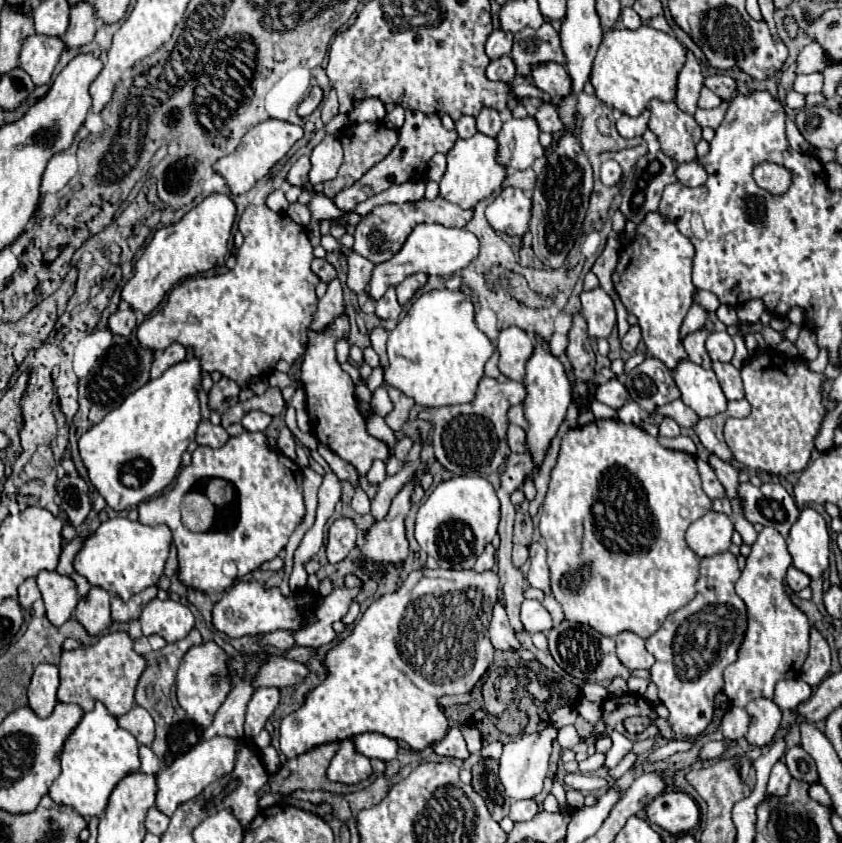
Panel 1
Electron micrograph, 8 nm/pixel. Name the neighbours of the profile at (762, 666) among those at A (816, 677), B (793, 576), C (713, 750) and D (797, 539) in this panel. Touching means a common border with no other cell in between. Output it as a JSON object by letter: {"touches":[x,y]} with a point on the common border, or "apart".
{"A":{"touches":[808,650]},"B":{"touches":[784,579]},"C":"apart","D":{"touches":[787,550]}}

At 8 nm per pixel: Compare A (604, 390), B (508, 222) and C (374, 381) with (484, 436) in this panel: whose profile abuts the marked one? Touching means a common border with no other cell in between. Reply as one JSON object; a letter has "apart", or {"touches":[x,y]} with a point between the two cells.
{"A":"apart","B":"apart","C":"apart"}

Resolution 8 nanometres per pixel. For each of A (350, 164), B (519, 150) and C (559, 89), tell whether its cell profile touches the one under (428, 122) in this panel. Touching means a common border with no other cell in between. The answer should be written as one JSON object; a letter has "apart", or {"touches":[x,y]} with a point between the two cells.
{"A":{"touches":[371,166]},"B":"apart","C":"apart"}

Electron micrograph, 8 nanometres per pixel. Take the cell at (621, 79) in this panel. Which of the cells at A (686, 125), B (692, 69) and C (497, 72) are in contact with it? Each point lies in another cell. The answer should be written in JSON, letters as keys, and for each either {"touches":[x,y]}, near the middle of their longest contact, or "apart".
{"A":{"touches":[659,99]},"B":{"touches":[678,73]},"C":"apart"}

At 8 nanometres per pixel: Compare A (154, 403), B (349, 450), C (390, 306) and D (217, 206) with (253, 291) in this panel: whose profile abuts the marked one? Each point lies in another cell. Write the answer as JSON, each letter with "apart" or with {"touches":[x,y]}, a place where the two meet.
{"A":{"touches":[199,363]},"B":{"touches":[307,345]},"C":"apart","D":{"touches":[177,284]}}

